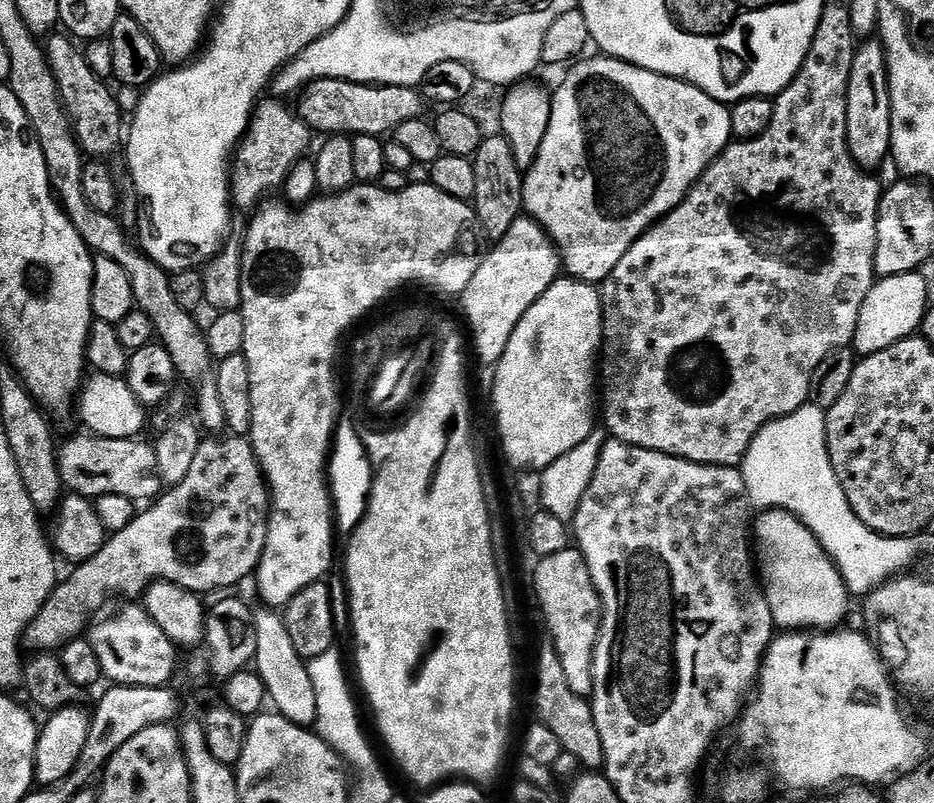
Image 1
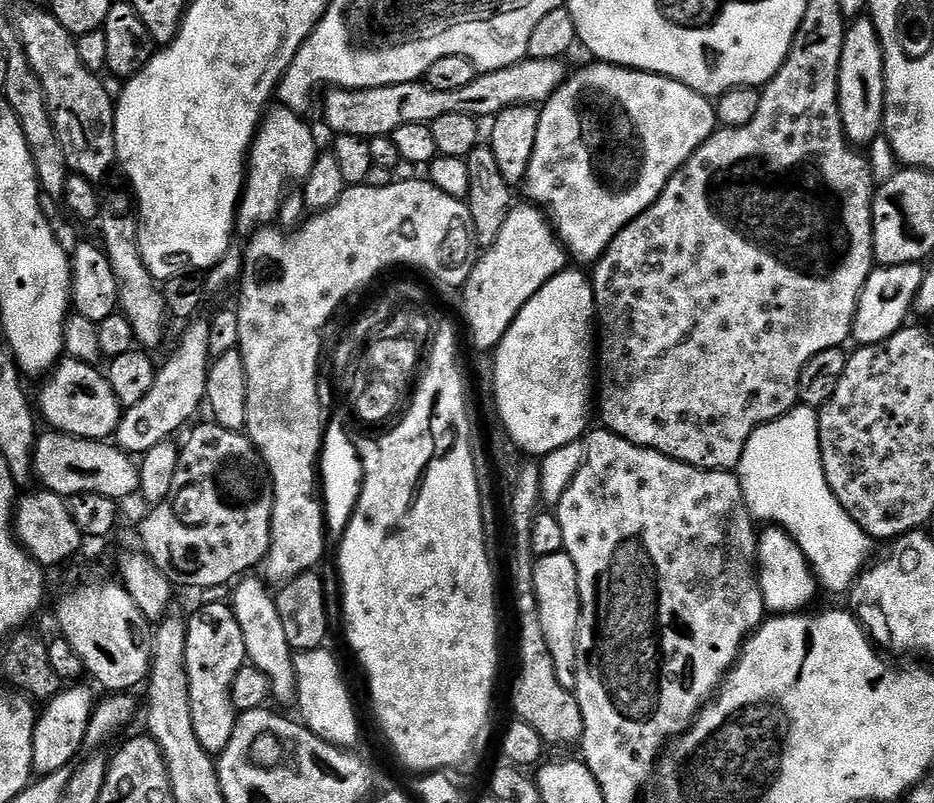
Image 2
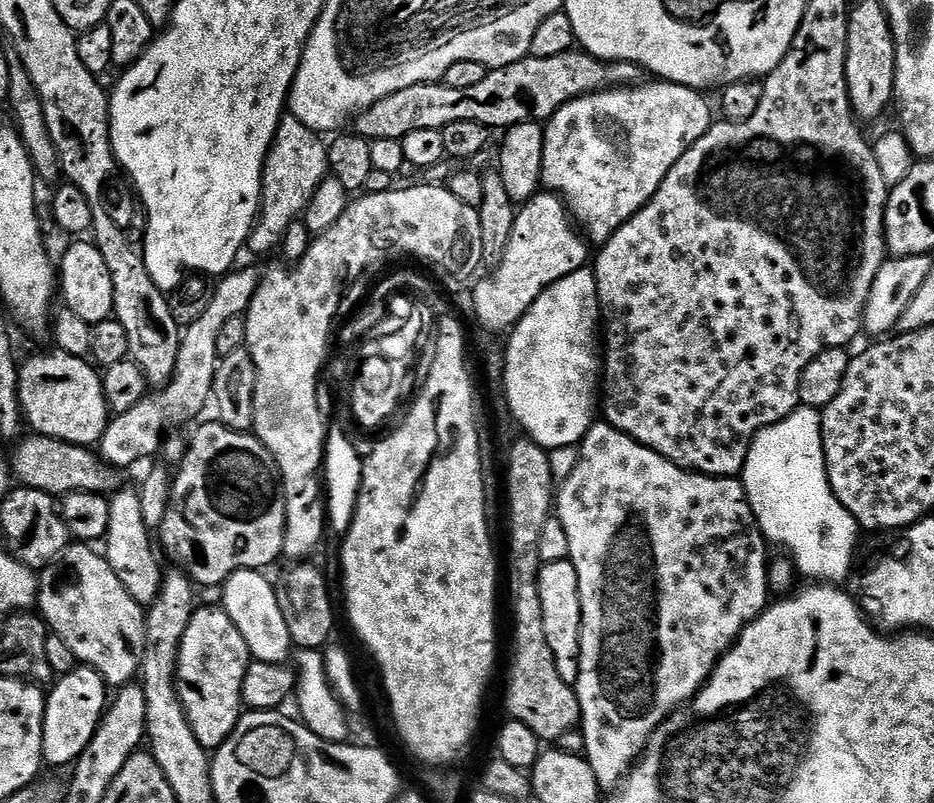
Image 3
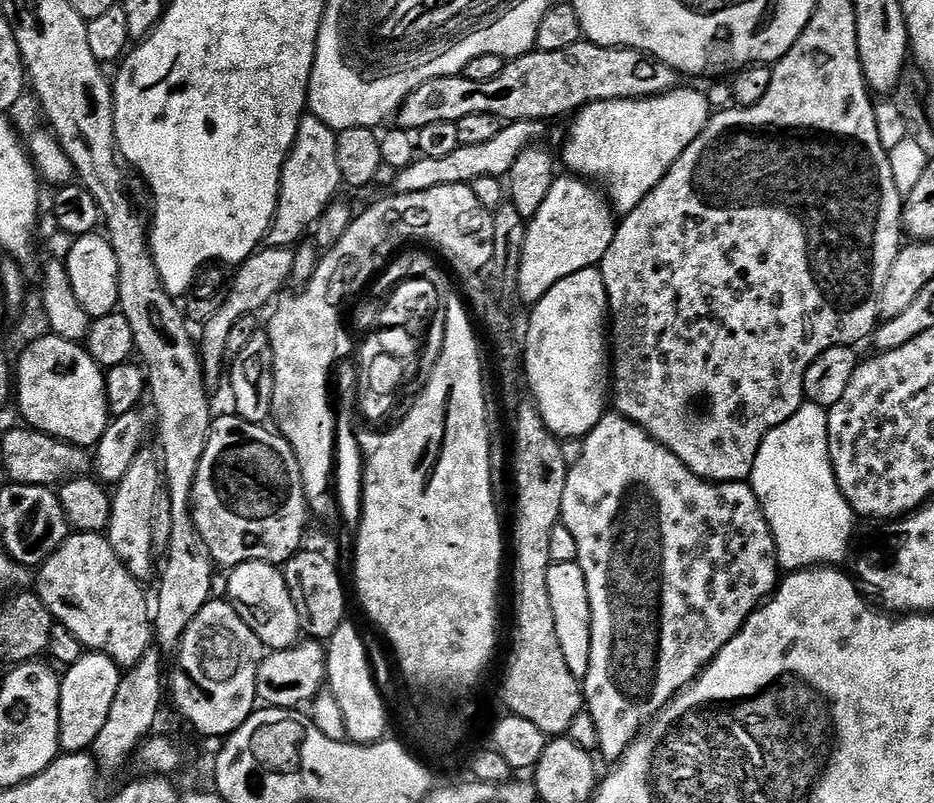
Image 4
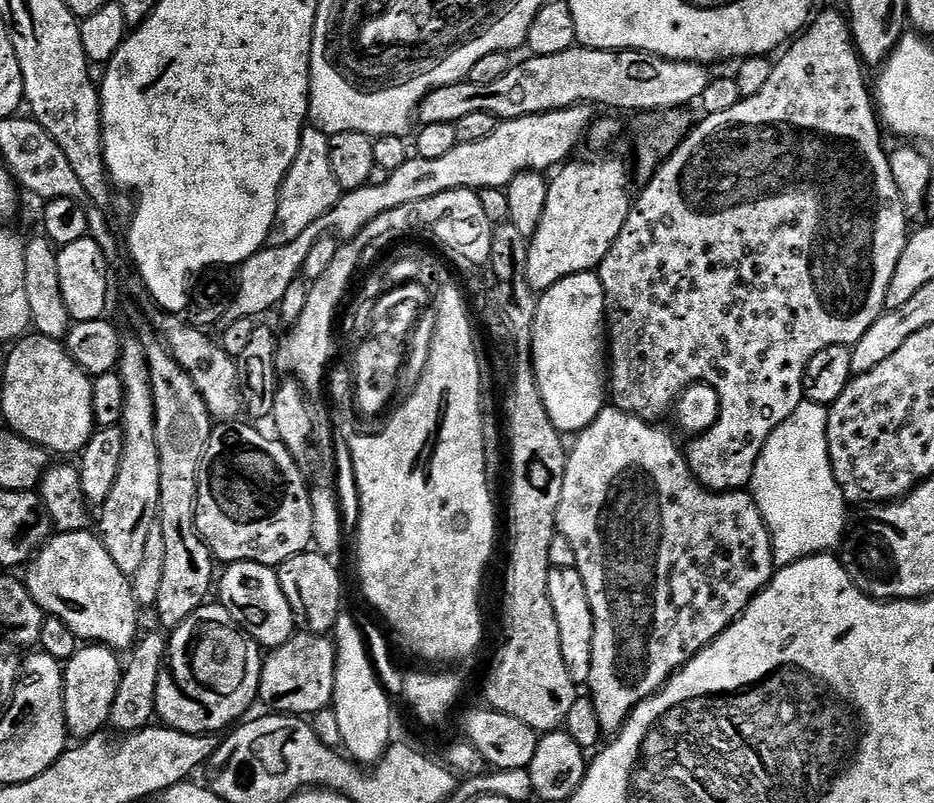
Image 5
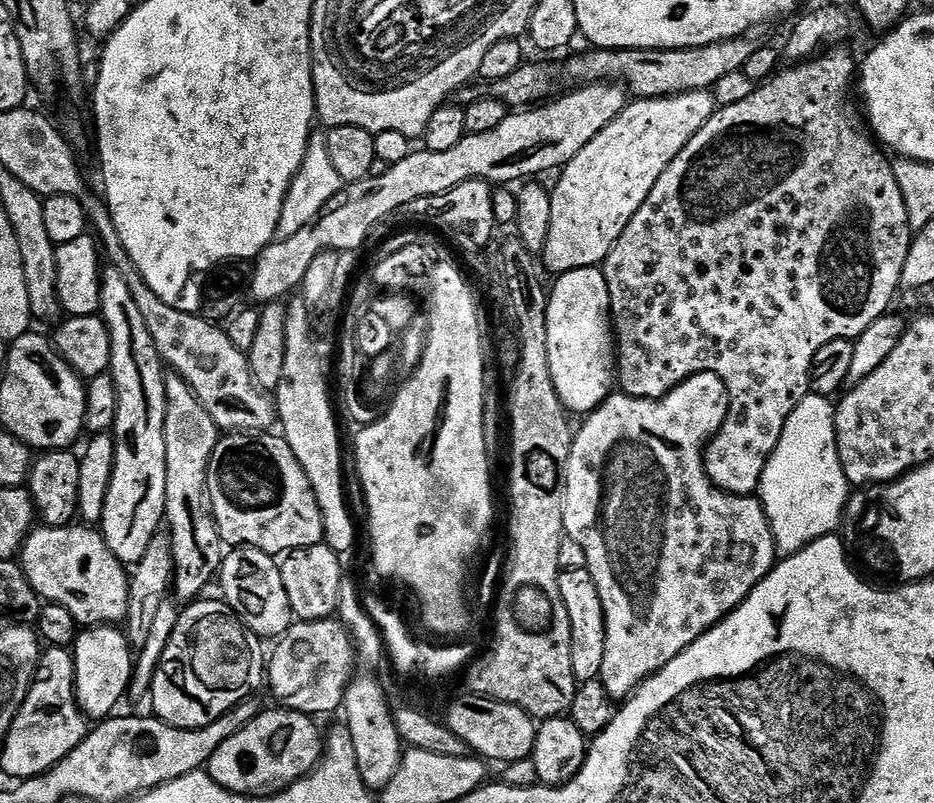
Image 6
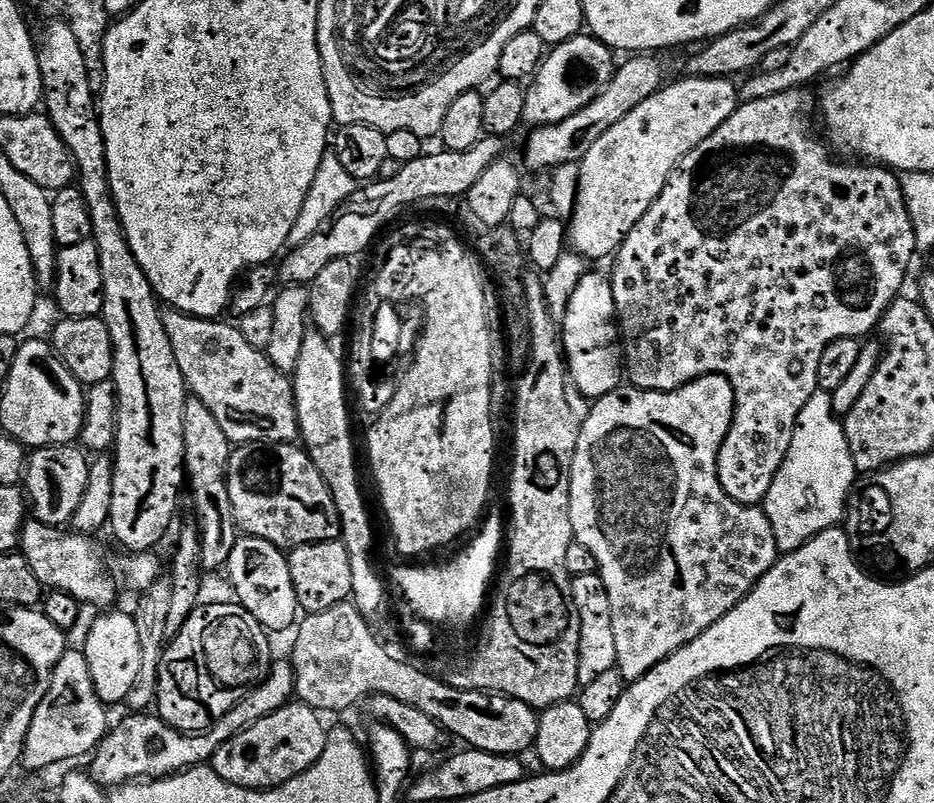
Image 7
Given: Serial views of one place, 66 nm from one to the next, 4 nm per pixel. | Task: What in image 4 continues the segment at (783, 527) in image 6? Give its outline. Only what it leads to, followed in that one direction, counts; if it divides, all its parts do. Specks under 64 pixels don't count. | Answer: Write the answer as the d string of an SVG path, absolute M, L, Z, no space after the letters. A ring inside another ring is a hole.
M805 402L786 422L782 422L782 426L770 430L754 458L750 483L776 543L777 565L785 573L791 574L817 566L843 565L843 560L850 556L850 545L854 540L854 513L840 493L832 469L832 459L828 453L828 414L825 409Z

